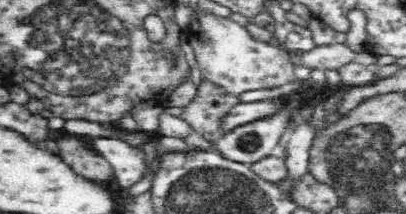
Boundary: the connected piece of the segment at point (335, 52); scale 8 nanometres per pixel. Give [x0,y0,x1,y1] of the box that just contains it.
[289,43,378,69]

